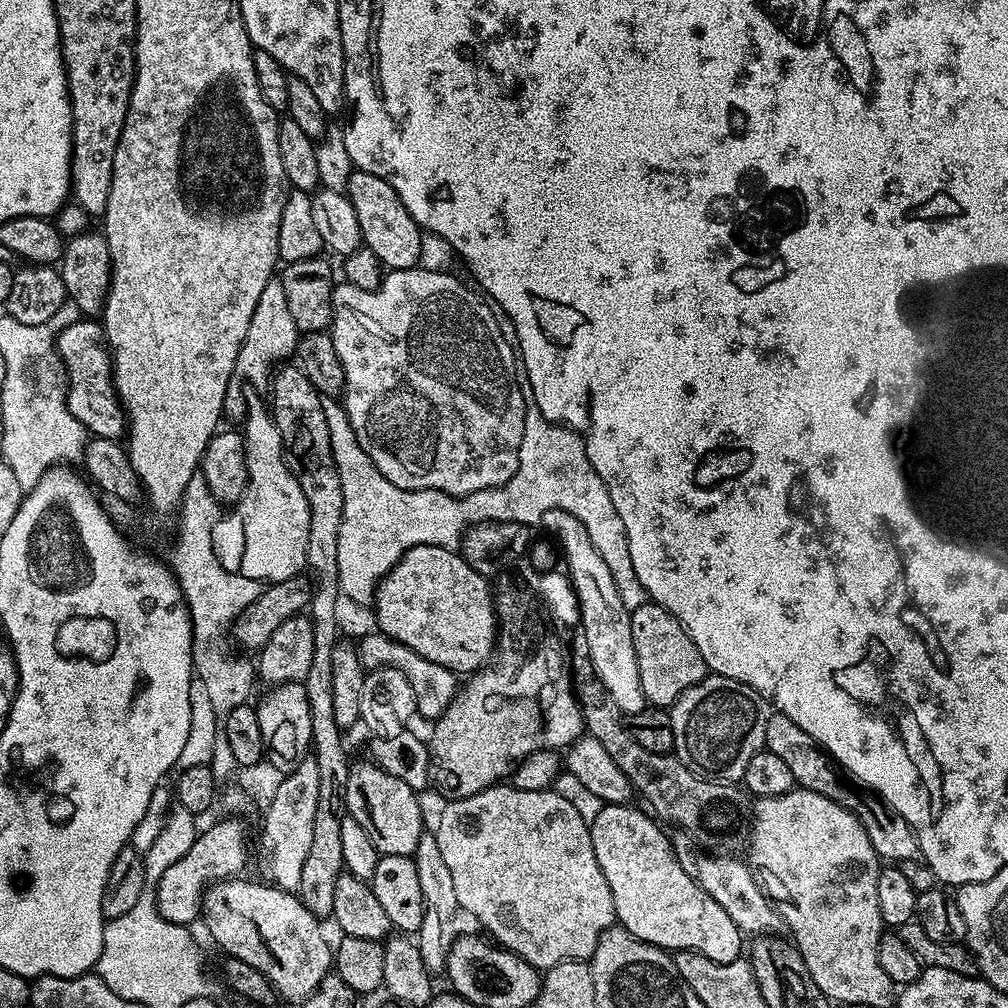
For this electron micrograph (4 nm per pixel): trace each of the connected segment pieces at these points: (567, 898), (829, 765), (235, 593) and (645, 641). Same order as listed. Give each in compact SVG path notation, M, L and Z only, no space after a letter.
M493 786L482 790L476 796L465 800L454 800L443 806L445 808L440 812L440 821L437 822L436 828L434 827L434 835L438 842L438 850L442 850L442 862L446 862L446 870L450 870L457 905L463 911L465 908L489 932L487 935L499 947L513 952L515 956L520 957L537 970L547 970L556 964L565 964L567 960L587 961L591 958L604 933L613 927L616 911L614 910L614 898L610 894L610 886L606 882L606 876L602 874L602 866L598 866L598 858L594 854L590 826L571 808L570 802L564 800L561 793L556 790L527 792L513 786Z
M779 714L768 716L764 747L767 751L776 754L786 764L793 781L799 787L810 790L814 794L822 794L826 798L838 802L838 806L854 813L858 822L866 830L876 855L880 857L881 861L902 862L898 860L912 860L920 856L920 843L916 840L916 831L901 816L893 815L892 820L888 820L890 812L883 803L875 802L876 804L871 804L867 800L867 798L869 799L867 795L864 795L865 797L859 796L851 788L851 786L853 787L851 783L848 783L849 785L843 784L840 781L841 773L832 757L816 741L810 738L810 734L806 734L798 725L790 722L790 718Z
M197 474L190 478L186 486L179 513L184 519L184 552L192 552L192 556L184 556L184 560L180 560L180 556L170 556L170 564L186 597L188 615L192 617L192 632L200 632L200 640L212 640L212 632L220 632L220 624L224 624L236 608L250 606L248 600L254 602L258 599L262 585L258 580L228 573L220 564L212 564L215 550L208 552L208 516L204 516L204 512L222 512L222 508L210 494L206 478Z
M645 602L631 609L628 622L645 701L667 710L683 692L704 679L706 669L702 654L698 654L698 646L694 646L687 630L661 604Z

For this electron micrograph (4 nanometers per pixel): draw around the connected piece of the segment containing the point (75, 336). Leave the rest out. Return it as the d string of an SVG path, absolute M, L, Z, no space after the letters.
M92 318L76 320L57 336L56 350L60 353L60 362L66 373L70 414L78 418L85 433L93 437L101 436L107 440L119 441L126 432L126 417L116 395L110 349L106 343L103 327Z

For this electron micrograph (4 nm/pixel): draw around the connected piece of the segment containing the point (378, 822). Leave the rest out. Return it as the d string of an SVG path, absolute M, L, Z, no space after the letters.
M353 763L348 769L348 777L344 783L344 806L347 815L352 816L354 822L358 822L358 826L362 826L362 830L366 830L370 842L374 842L374 846L381 856L415 857L420 835L426 830L424 816L420 813L420 804L416 798L418 798L417 791L412 790L393 774L388 774L376 763Z

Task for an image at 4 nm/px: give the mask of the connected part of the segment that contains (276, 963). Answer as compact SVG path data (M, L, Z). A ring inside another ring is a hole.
M245 878L221 880L212 885L204 894L202 901L202 921L208 927L212 940L221 948L221 953L246 962L246 966L254 966L274 986L277 997L281 1001L297 1000L303 1002L334 968L334 952L328 948L328 940L320 929L315 918L308 913L309 905L299 895L285 892L282 888L269 886L267 883L255 884Z

